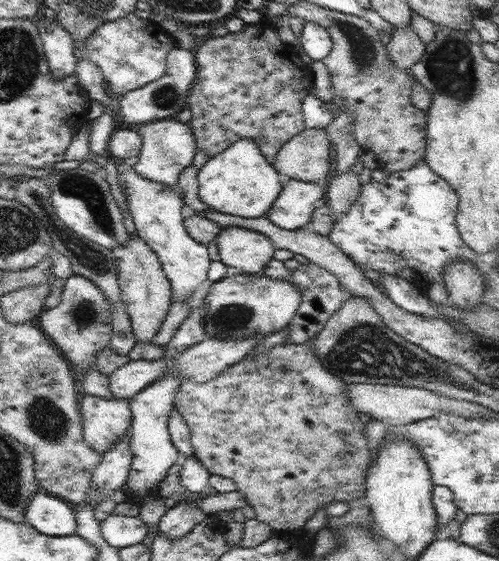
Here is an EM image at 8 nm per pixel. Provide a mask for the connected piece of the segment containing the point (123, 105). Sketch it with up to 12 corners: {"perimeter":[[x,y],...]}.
{"perimeter":[[175,45],[166,74],[116,98],[132,125],[173,118],[187,107],[197,62]]}

